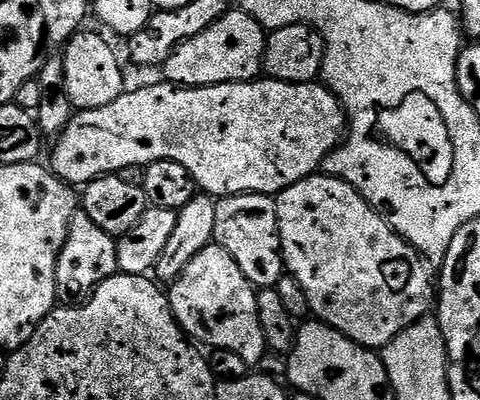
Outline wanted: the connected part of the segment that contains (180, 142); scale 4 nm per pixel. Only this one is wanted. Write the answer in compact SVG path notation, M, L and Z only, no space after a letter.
M265 76L252 82L214 86L174 86L168 80L160 81L154 86L130 89L119 100L111 100L111 104L98 110L76 111L53 142L53 173L74 188L84 188L105 174L120 175L123 168L171 160L183 164L193 178L194 187L214 199L233 194L276 196L291 184L318 173L327 155L341 145L347 130L340 100L317 80L277 82Z

